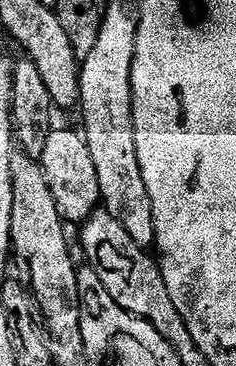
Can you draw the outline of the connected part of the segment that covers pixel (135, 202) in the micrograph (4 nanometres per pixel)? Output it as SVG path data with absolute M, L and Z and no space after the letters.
M139 16L103 18L98 43L94 43L94 51L80 67L80 103L79 112L84 112L82 132L88 140L90 155L94 159L94 167L98 171L98 187L103 208L122 227L126 227L126 235L134 239L134 243L145 247L155 246L154 211L150 207L150 191L146 191L146 179L142 179L142 167L138 167L138 147L134 135L134 119L132 118L132 64L134 63L134 43Z

